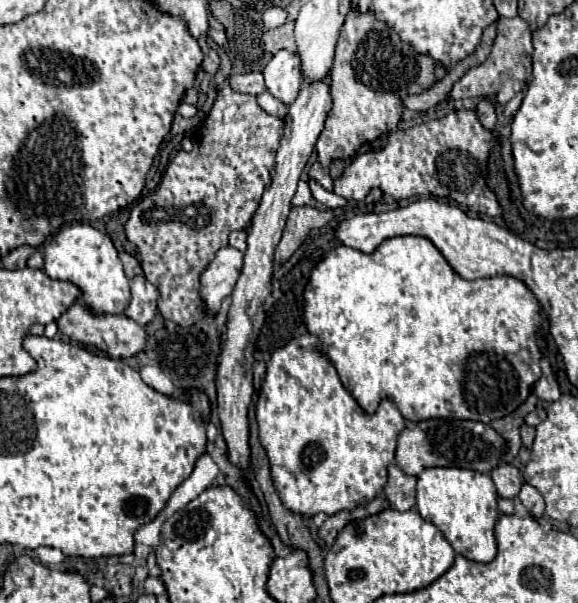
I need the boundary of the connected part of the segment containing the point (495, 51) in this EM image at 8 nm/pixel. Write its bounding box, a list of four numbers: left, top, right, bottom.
[448,17,532,103]

